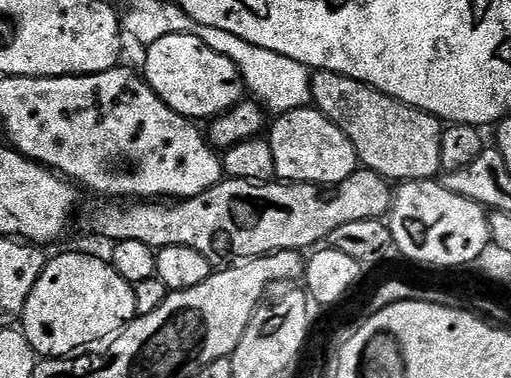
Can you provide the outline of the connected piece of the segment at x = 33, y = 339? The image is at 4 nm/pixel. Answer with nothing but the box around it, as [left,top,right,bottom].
[21,252,136,358]

